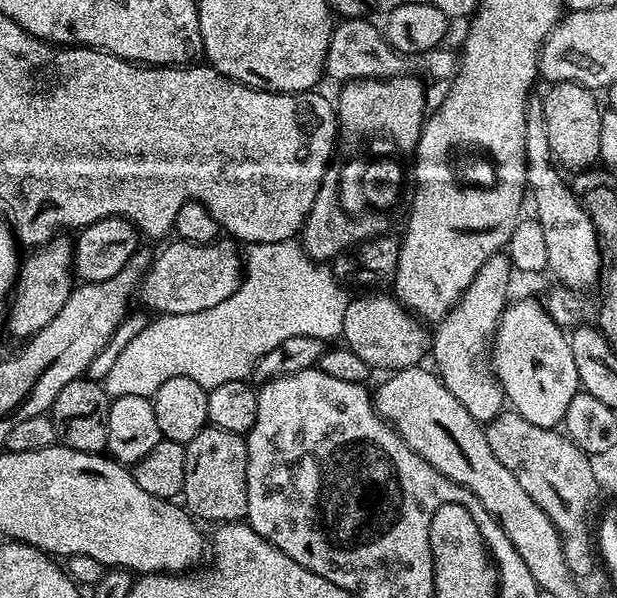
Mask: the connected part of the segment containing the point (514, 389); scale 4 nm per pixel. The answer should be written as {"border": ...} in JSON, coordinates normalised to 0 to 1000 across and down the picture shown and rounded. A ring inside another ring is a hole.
{"border":[[[830,502],[802,548],[793,585],[794,609],[827,682],[885,717],[900,717],[911,706],[929,661],[942,654],[925,574],[911,554],[908,538],[870,505]]]}

